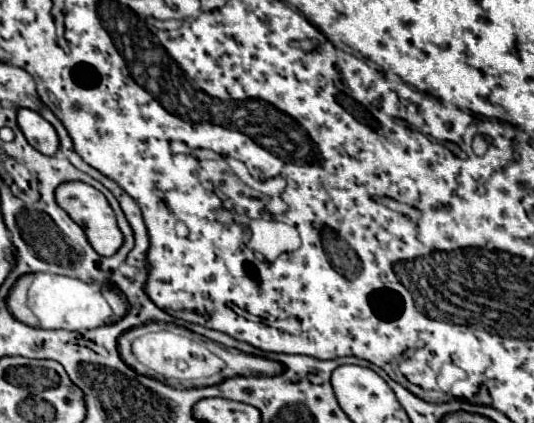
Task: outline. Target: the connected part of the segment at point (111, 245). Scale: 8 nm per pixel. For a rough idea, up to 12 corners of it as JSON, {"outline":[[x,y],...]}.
{"outline":[[85,182],[55,190],[101,256],[123,246],[107,198]]}

